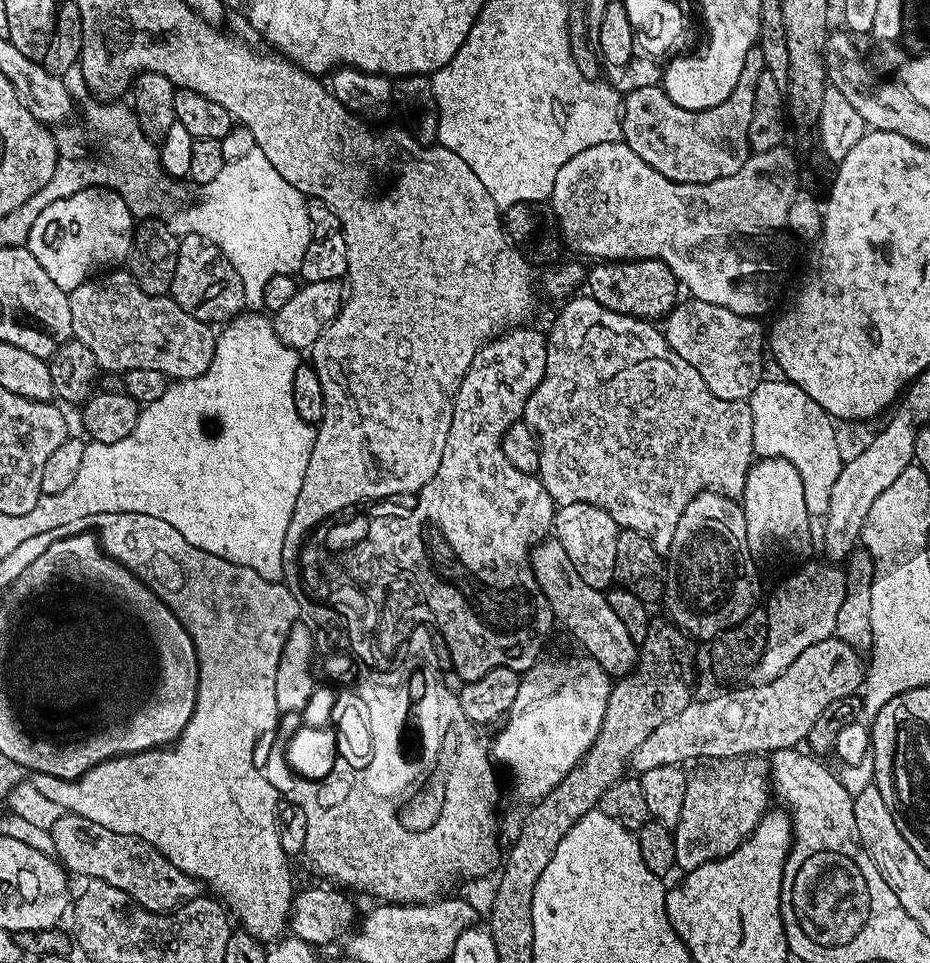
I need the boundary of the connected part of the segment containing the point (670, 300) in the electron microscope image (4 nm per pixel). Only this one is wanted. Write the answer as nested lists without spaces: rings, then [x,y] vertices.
[[[627,259],[596,262],[586,272],[587,291],[602,306],[625,316],[638,316],[641,320],[659,321],[667,317],[678,303],[676,276],[661,260]]]

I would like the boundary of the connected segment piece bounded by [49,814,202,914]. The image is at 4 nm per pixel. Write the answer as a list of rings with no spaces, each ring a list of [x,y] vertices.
[[[69,814],[58,818],[49,831],[55,843],[54,854],[69,873],[77,872],[88,880],[101,880],[110,882],[110,886],[118,886],[118,890],[125,892],[129,900],[145,912],[171,912],[187,900],[201,895],[200,881],[178,870],[174,862],[137,836],[118,834],[88,818]]]

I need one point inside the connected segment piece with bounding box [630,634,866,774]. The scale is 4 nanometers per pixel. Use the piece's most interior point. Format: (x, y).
(759, 719)

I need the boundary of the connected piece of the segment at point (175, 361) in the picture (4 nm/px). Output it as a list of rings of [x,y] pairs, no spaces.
[[[108,270],[68,293],[72,334],[94,354],[97,365],[108,372],[121,374],[130,370],[160,370],[173,381],[198,378],[214,358],[217,333],[213,325],[186,314],[171,295],[147,296],[127,270]]]

